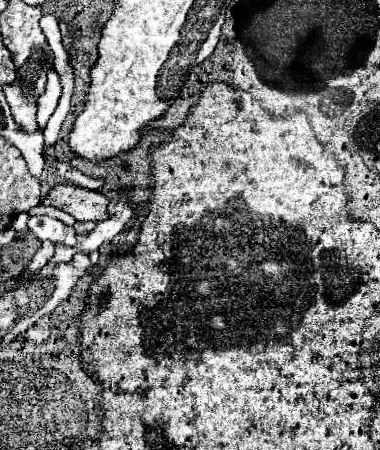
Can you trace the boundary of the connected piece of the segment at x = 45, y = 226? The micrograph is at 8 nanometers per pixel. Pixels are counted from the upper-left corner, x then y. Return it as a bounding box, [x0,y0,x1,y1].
[29,215,75,247]

